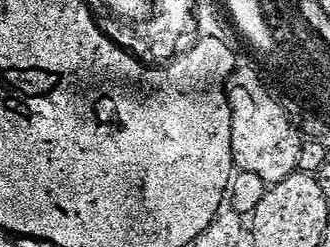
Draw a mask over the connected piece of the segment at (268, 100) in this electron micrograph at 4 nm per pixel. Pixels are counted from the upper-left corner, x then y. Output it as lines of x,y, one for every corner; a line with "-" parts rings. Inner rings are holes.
251,65
236,67
227,76
225,96
229,107
232,166
238,171
250,171
268,185
276,185
296,172
301,134
278,106
272,90
267,85
263,86
258,71

